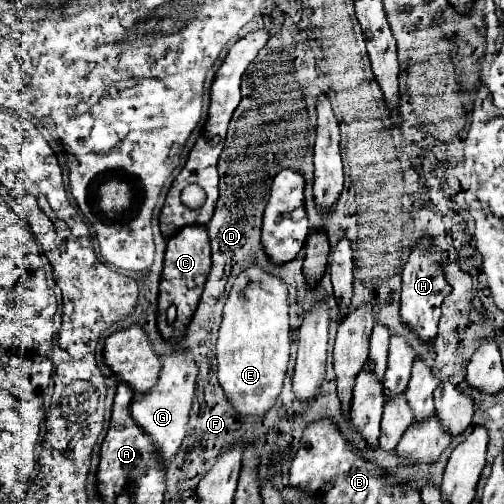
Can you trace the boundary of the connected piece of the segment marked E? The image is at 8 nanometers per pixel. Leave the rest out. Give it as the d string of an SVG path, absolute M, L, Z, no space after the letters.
M253 264L233 282L217 338L219 384L239 414L265 414L275 404L285 380L289 346L287 284Z

